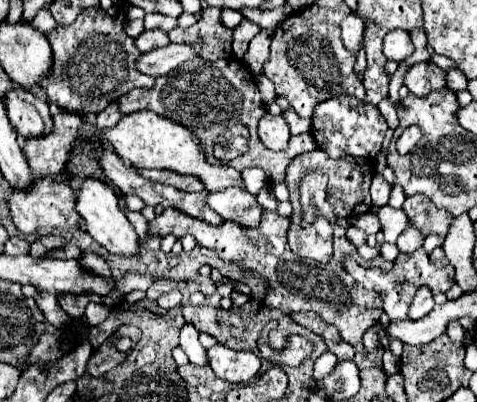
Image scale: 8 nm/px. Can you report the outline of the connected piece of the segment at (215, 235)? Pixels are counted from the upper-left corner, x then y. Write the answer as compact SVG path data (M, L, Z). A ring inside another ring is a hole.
M173 208L163 210L163 214L159 214L155 220L149 222L151 236L175 234L177 238L181 238L185 234L193 234L197 238L197 244L215 250L221 260L233 262L245 270L257 272L257 276L265 280L265 292L263 292L265 306L277 308L283 314L313 310L325 322L333 324L341 332L343 340L353 344L357 350L365 352L363 334L369 326L375 326L379 322L383 314L383 306L381 306L381 296L353 282L353 278L343 270L339 262L339 258L347 254L347 248L355 248L345 238L345 228L333 226L335 230L333 258L327 264L305 260L293 254L287 242L287 230L289 226L285 226L285 218L269 210L265 210L261 226L257 228L243 228L229 220L225 220L221 226L209 226L209 222L201 222L199 218L189 218L187 214L181 214L179 210L173 210Z

